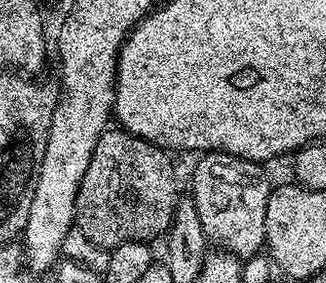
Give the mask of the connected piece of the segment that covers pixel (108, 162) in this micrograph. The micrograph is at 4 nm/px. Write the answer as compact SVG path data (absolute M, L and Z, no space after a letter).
M104 131L77 189L75 227L78 231L85 233L93 245L104 249L126 243L150 244L158 235L166 236L181 198L170 158L164 148L130 135L128 131Z

